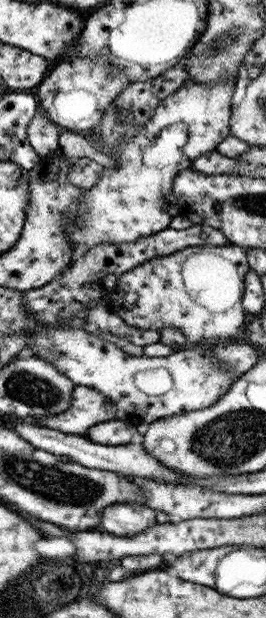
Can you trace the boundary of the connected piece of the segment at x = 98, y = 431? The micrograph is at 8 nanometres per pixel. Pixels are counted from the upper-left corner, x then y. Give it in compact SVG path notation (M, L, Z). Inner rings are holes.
M115 418L92 426L85 436L95 444L117 446L138 440L140 431L140 426Z

